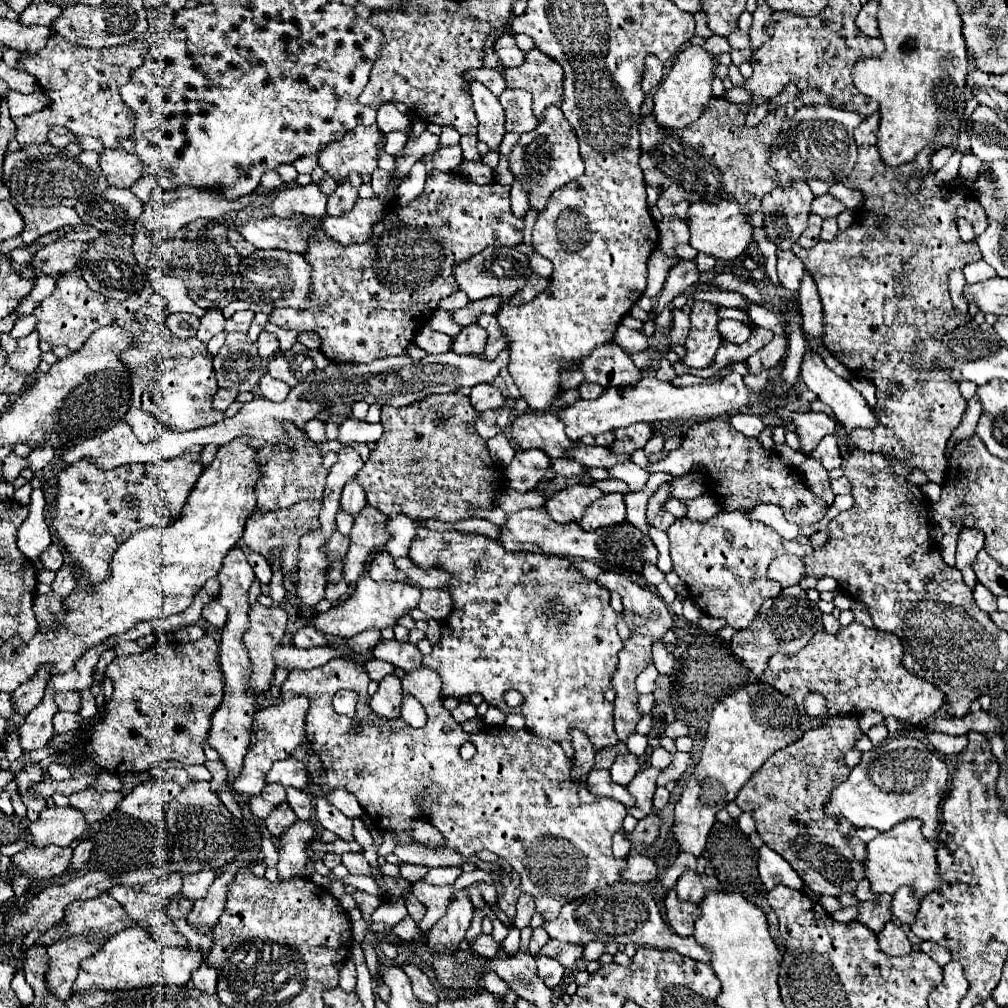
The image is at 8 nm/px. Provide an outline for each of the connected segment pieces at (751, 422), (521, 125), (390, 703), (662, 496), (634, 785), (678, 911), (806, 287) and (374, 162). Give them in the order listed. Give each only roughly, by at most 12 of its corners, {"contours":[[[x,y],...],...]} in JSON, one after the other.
{"contours":[[[752,413],[732,415],[730,425],[746,437],[758,437],[762,419]],[[506,89],[500,105],[506,131],[528,133],[538,121],[532,95]],[[386,675],[370,701],[380,717],[394,719],[402,703],[400,679]],[[676,478],[662,483],[648,501],[652,527],[666,531],[676,521],[662,509]],[[660,769],[638,771],[626,787],[636,807],[652,813]],[[668,889],[664,905],[672,931],[694,933],[698,905],[680,901]],[[806,271],[800,283],[804,333],[822,341],[822,303]],[[356,127],[318,153],[336,183],[378,167],[382,131]]]}

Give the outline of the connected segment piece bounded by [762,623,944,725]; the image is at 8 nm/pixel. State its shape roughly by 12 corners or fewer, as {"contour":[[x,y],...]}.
{"contour":[[852,623],[776,653],[762,681],[828,717],[918,725],[944,693],[894,633]]}

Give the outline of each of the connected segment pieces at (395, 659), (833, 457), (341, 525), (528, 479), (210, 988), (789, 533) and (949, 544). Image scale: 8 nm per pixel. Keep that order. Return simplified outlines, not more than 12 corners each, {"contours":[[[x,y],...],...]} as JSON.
{"contours":[[[378,641],[376,659],[410,673],[422,665],[422,653],[412,643]],[[826,435],[810,453],[826,471],[840,467],[834,435]],[[340,509],[336,515],[337,530],[349,536],[353,517]],[[540,449],[518,451],[506,467],[508,487],[534,489],[550,457]],[[202,963],[192,973],[192,985],[216,993],[218,971]],[[776,505],[750,509],[754,521],[768,523],[784,539],[794,539],[798,525],[788,523]],[[956,527],[940,539],[940,553],[948,565],[956,563]]]}

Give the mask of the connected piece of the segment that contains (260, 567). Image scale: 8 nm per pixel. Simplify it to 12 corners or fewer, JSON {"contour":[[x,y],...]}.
{"contour":[[242,541],[236,547],[244,549],[254,575],[262,585],[270,583],[272,569],[264,557],[250,553]]}

